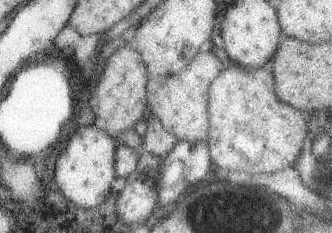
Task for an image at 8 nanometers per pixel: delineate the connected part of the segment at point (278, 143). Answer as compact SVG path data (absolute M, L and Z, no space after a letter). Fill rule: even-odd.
M227 67L213 79L209 87L209 118L208 147L211 149L211 159L215 165L225 169L239 169L249 175L255 173L273 173L287 165L293 165L297 155L301 153L303 141L307 137L307 125L311 113L297 111L285 103L281 103L273 93L273 75L263 67Z

